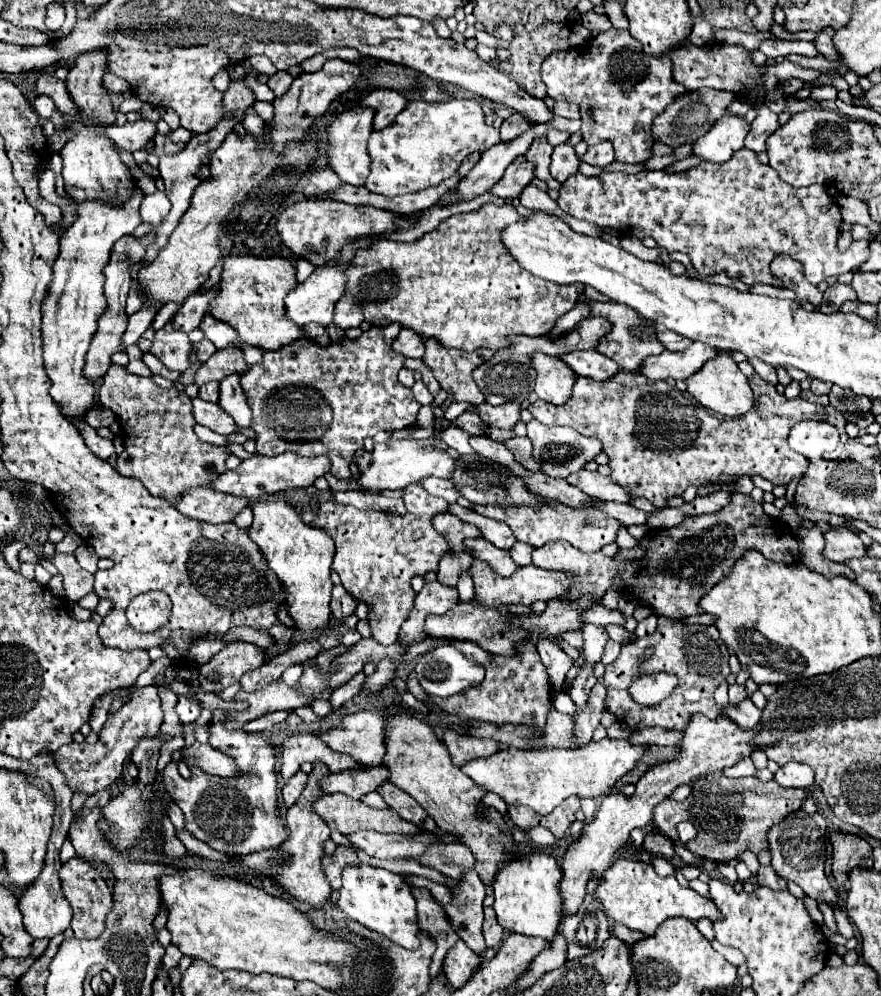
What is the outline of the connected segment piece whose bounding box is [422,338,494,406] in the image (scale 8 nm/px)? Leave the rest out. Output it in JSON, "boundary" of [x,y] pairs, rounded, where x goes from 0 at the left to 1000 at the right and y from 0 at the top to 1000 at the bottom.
{"boundary":[[[484,339],[484,353],[479,357],[481,365],[493,373],[493,380],[499,384],[502,392],[515,404],[547,406],[549,398],[536,382],[536,371],[558,359],[558,351],[543,349],[538,353],[527,353],[518,349],[504,349],[493,339]]]}

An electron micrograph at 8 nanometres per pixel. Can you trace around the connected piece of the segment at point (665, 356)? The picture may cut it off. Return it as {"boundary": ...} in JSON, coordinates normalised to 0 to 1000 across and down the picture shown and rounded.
{"boundary":[[[785,343],[779,351],[772,353],[754,351],[749,357],[736,357],[724,376],[731,376],[736,382],[779,382],[810,357],[813,349],[797,343]]]}

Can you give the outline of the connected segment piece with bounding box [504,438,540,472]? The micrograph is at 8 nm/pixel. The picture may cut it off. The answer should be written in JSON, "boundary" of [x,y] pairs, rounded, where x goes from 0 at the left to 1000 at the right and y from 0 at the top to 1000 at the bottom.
{"boundary":[[[579,440],[579,442],[572,442],[572,448],[583,456],[583,460],[602,474],[613,474],[611,470],[611,464],[606,462],[604,458],[604,446],[602,446],[602,440]]]}

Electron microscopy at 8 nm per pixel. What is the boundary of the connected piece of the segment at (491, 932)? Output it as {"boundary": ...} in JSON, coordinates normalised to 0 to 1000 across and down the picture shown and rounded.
{"boundary":[[[549,912],[549,942],[552,942],[552,950],[554,952],[565,952],[572,940],[572,932],[565,928],[561,914],[558,912]]]}

